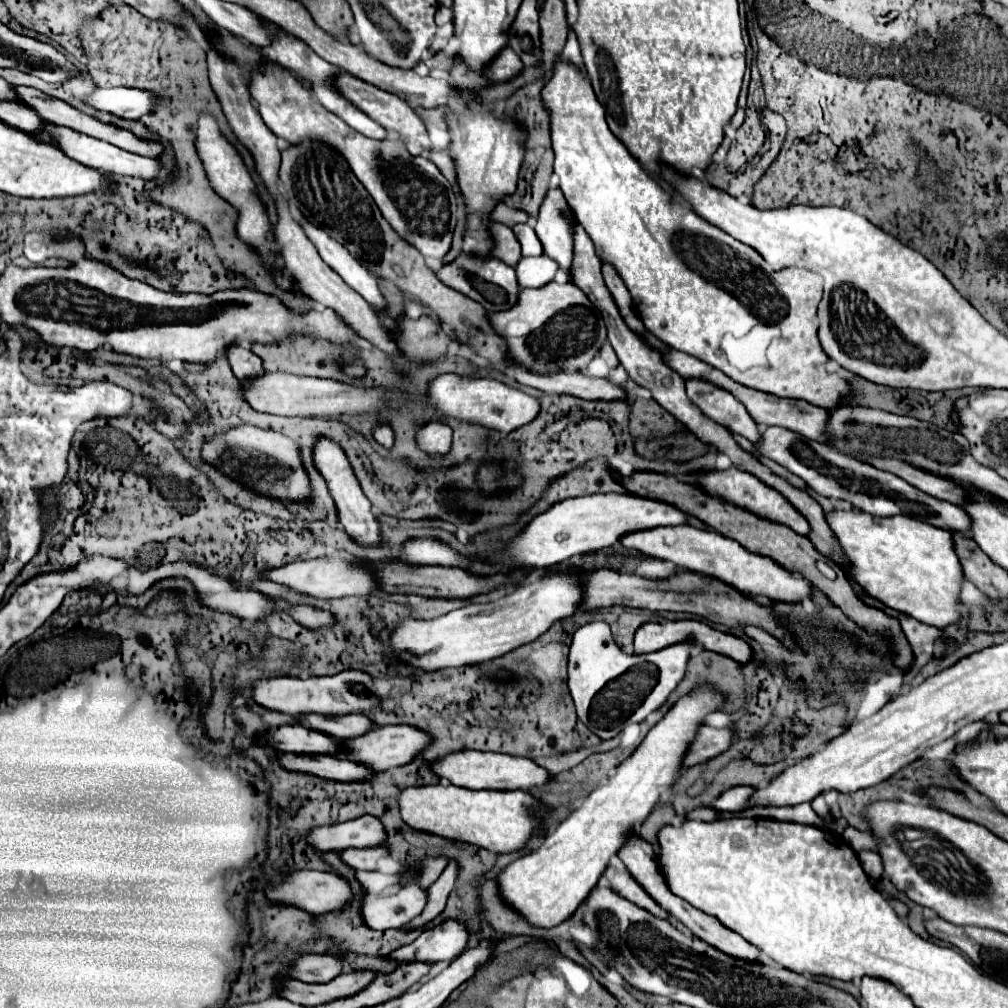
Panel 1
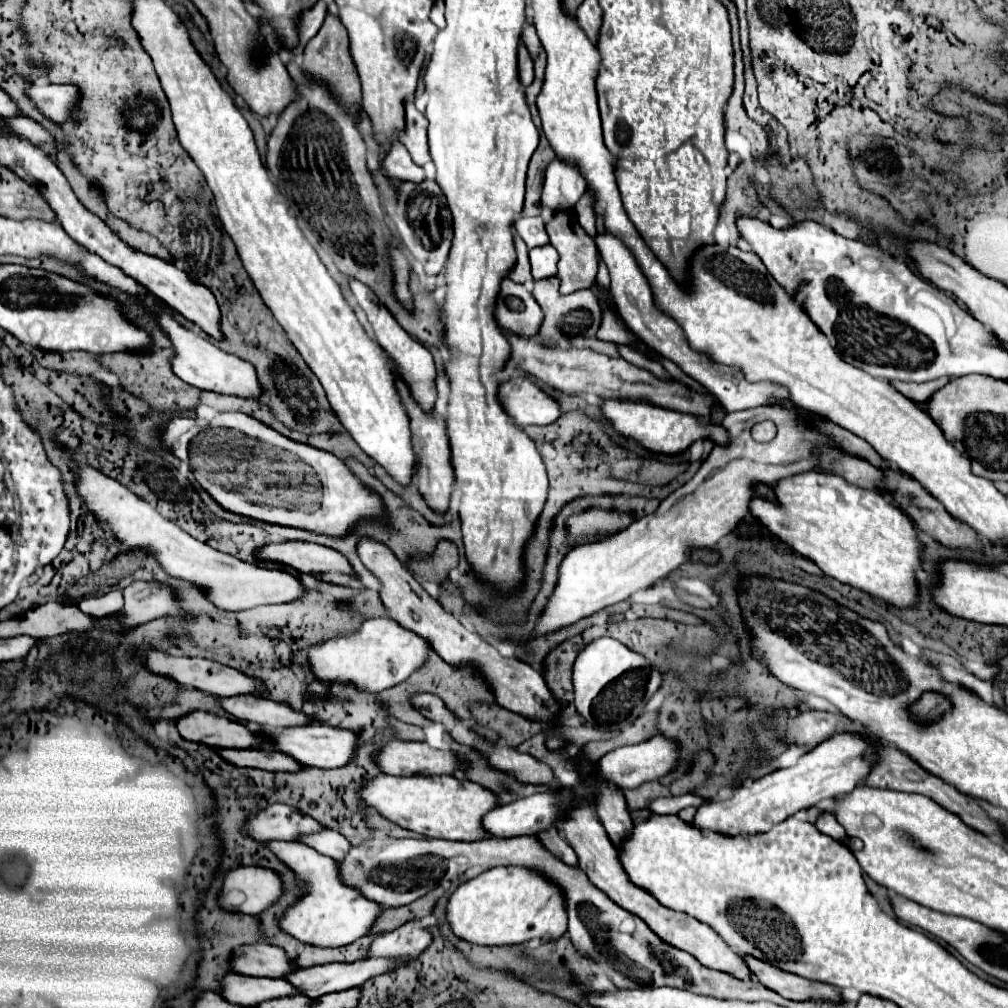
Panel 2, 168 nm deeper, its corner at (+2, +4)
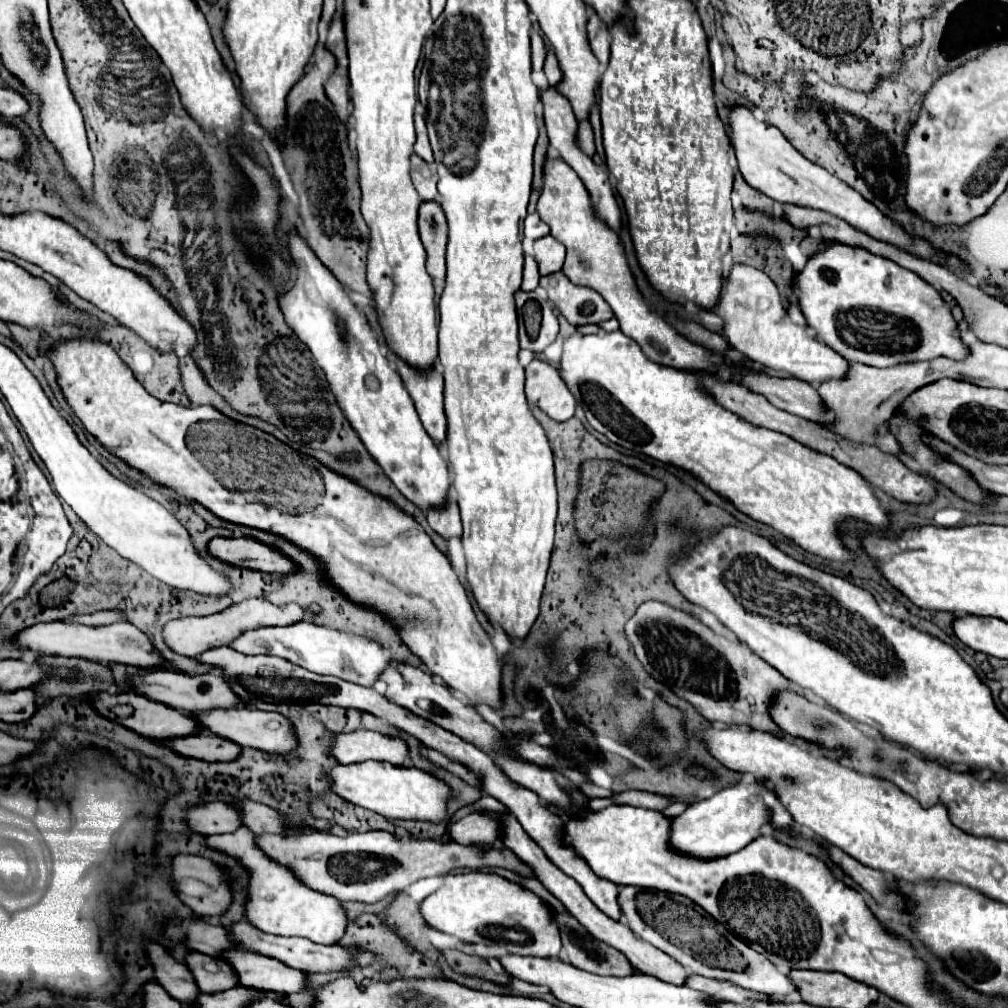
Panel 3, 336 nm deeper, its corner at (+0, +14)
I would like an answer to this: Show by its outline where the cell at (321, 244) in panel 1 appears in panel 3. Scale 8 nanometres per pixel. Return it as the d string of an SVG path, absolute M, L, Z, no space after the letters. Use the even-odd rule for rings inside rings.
M390 347L386 349L386 359L396 367L398 375L402 377L416 411L420 415L420 421L424 423L424 429L434 441L444 443L446 439L446 417L442 407L442 375L434 365L428 367L412 367L402 357L398 357Z

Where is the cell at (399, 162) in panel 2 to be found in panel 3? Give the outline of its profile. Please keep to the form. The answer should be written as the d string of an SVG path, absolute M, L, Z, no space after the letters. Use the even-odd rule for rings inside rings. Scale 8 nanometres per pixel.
M410 155L410 175L412 175L412 183L414 183L416 191L420 193L422 201L438 197L438 191L436 191L438 175L436 175L434 163L426 163L418 155Z

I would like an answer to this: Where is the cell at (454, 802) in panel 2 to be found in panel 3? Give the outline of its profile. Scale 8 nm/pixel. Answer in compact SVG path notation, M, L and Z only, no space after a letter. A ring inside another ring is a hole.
M362 761L352 765L338 765L330 779L334 781L334 793L342 799L380 813L388 819L416 819L442 823L448 815L448 803L452 789L444 779L434 777L432 773L418 767L398 767L382 761Z

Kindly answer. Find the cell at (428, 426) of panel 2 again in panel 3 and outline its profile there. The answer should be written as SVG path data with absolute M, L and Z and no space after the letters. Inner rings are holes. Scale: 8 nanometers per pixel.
M448 499L446 505L442 505L442 507L430 507L428 509L428 523L444 539L452 539L452 537L462 535L458 503L452 499Z

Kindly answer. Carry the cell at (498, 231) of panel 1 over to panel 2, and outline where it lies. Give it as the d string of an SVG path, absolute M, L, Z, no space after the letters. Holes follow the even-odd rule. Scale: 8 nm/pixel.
M514 235L514 245L516 245L516 253L518 253L518 263L516 263L514 271L510 273L510 279L514 279L514 283L528 283L528 281L532 281L530 261L528 261L528 247L518 235Z

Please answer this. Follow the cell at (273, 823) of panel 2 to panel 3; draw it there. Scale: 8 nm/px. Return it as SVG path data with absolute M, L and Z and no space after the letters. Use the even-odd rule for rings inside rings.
M208 803L202 807L192 807L188 809L188 823L192 831L202 835L234 833L244 825L236 803Z

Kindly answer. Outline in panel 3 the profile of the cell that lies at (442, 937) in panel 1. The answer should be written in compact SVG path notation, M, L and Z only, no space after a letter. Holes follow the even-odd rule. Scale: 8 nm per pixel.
M228 951L222 955L222 959L232 963L234 969L238 969L238 985L244 987L282 991L292 995L292 993L302 993L310 983L308 973L260 953Z

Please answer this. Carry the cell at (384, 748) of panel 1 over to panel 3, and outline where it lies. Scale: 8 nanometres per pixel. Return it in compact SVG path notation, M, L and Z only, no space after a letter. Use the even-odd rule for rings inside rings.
M216 709L206 715L200 715L200 713L194 713L194 715L198 719L198 725L204 731L230 739L242 747L254 747L258 751L266 751L274 755L276 753L284 755L298 747L298 735L294 733L292 721L280 713L268 713L260 709Z

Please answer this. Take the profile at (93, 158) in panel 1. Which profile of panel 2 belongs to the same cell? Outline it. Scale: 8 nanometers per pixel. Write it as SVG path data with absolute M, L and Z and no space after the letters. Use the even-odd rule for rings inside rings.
M14 117L14 119L6 119L8 127L4 127L4 133L18 133L22 131L22 135L38 149L42 149L44 153L52 155L56 151L56 145L54 145L54 139L52 135L42 127L38 125L36 121L32 119L24 119L24 117Z

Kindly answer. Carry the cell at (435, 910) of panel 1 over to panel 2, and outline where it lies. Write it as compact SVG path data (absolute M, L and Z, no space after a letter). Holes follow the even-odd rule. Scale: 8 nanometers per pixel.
M406 923L390 933L380 935L372 945L370 951L362 959L372 959L372 957L382 957L382 959L416 959L426 945L432 941L430 933L426 929L412 927L412 923Z

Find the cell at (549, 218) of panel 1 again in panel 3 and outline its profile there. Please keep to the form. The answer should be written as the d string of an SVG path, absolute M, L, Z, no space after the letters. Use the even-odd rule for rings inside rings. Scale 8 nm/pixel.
M588 121L578 123L576 145L578 145L580 151L584 151L588 157L594 157L594 135L592 135L592 127L590 127Z

